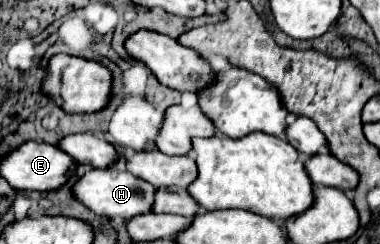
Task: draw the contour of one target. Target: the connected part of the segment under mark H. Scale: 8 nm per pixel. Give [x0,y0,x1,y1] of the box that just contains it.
[74,168,156,218]

